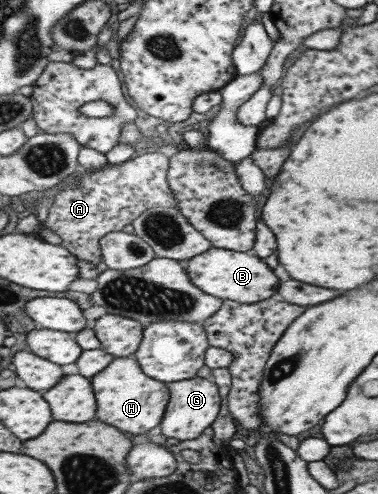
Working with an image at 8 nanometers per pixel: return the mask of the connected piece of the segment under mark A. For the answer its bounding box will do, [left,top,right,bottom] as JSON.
[43,150,179,265]

